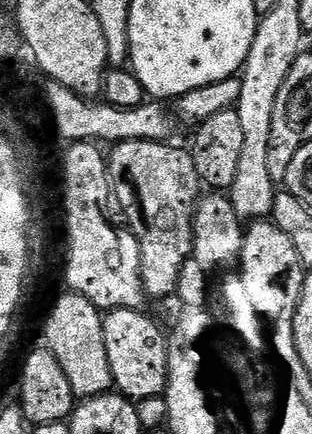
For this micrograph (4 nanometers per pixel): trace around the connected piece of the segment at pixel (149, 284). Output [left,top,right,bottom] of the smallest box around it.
[106,140,202,299]

